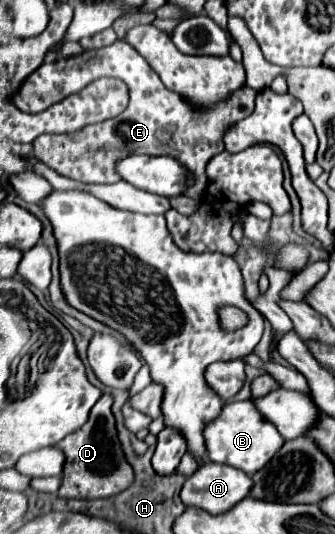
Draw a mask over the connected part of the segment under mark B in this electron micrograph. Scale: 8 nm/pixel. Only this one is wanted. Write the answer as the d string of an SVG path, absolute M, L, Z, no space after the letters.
M250 400L248 402L226 402L226 406L222 408L222 414L206 426L204 438L206 438L206 452L212 462L236 466L244 470L248 476L264 468L284 444L284 438L280 436L276 426L264 420L264 416L254 408Z

